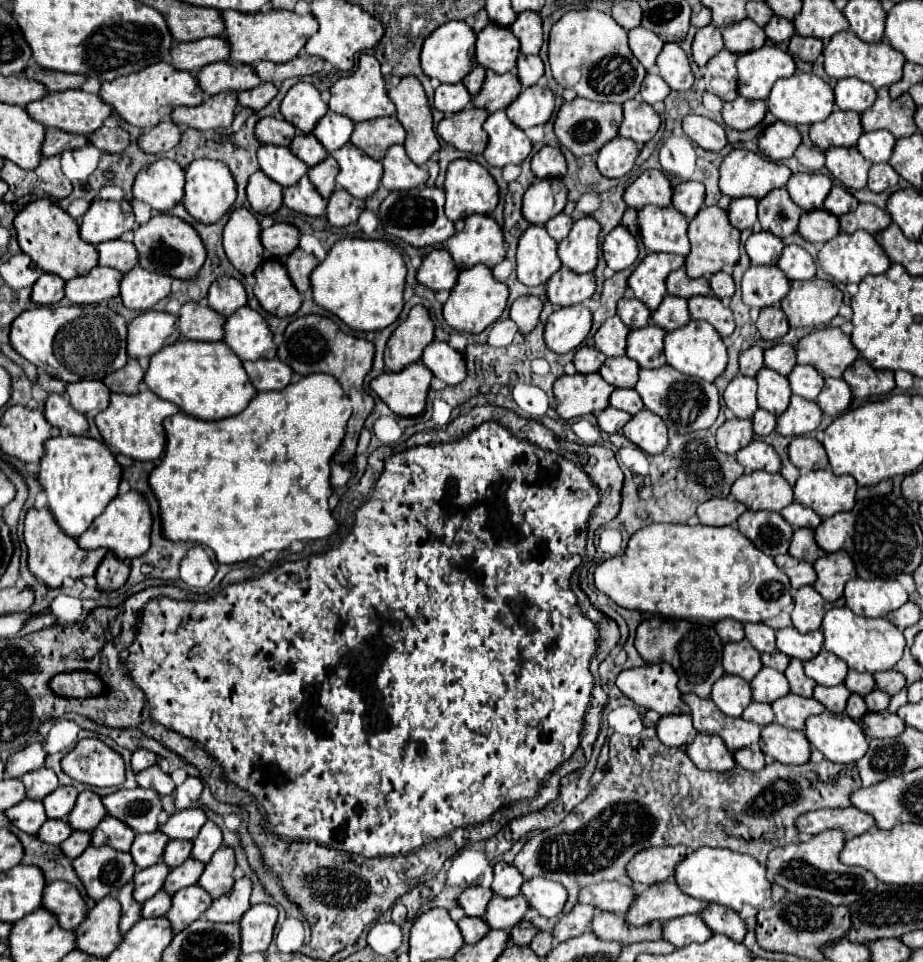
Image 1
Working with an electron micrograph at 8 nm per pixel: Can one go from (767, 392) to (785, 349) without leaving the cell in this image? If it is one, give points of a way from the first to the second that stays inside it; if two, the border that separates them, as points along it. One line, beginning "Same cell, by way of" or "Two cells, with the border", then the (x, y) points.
Two cells, with the border (764, 365), (767, 368), (771, 368), (771, 370), (775, 370), (775, 372), (778, 372), (779, 374), (782, 374), (783, 376), (787, 377)

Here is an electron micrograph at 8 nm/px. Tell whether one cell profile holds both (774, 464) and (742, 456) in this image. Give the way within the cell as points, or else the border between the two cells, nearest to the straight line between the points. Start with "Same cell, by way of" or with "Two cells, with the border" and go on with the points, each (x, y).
Same cell, by way of (773, 461), (766, 458), (756, 452)

